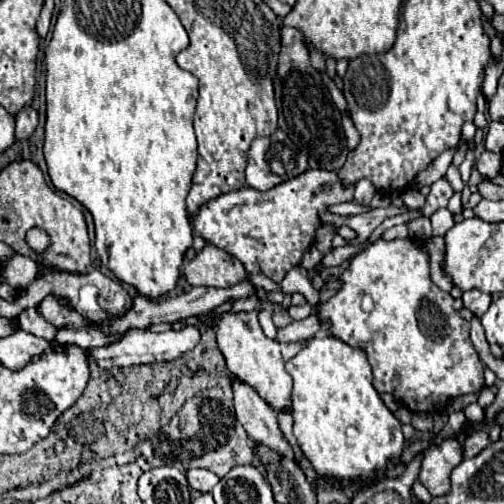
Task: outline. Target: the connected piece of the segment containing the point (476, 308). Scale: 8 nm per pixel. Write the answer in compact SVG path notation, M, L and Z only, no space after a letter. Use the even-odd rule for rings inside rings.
M470 289L470 291L464 291L462 295L462 301L464 301L464 307L470 309L474 315L482 317L486 313L486 309L490 307L490 295L488 293L482 293L478 289Z

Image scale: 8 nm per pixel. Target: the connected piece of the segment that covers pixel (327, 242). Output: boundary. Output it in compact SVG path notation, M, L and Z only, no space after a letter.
M321 225L317 228L315 236L315 241L317 243L314 243L314 245L322 254L325 255L333 249L332 239L334 237L334 234L334 227L332 228L328 225Z

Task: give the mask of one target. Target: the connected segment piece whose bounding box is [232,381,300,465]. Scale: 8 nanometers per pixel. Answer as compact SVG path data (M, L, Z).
M232 381L232 387L234 387L236 419L244 425L252 443L264 445L264 447L272 449L274 453L278 453L280 457L292 459L300 465L292 445L288 443L288 439L282 435L282 431L278 427L278 419L276 419L276 413L272 411L272 407L266 405L252 387L248 387L240 381Z

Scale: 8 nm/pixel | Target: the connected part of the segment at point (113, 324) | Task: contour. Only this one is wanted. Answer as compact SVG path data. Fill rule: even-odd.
M248 279L236 283L236 285L228 287L228 289L192 287L192 291L182 293L182 295L178 295L174 299L164 299L164 301L146 299L146 297L138 295L138 297L134 297L132 309L122 319L110 319L106 325L102 325L102 331L106 331L106 333L118 333L118 331L124 333L124 329L148 329L148 327L158 325L158 323L174 323L174 321L182 321L182 319L188 319L188 317L194 317L194 315L214 311L216 307L224 305L226 301L238 301L238 299L246 299L246 297L256 297L256 287Z

